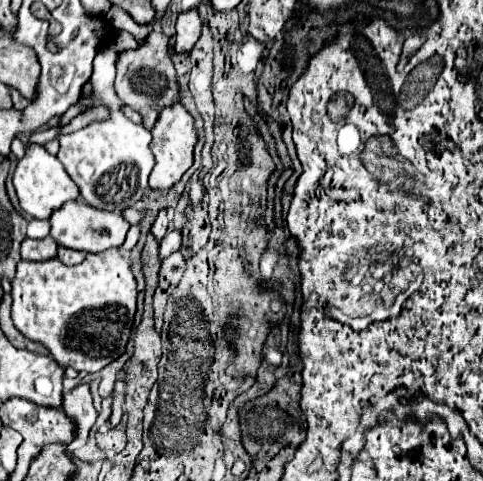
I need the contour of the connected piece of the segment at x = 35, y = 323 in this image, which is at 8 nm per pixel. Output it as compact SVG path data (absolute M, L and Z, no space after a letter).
M119 249L95 255L89 253L83 263L73 267L59 263L59 259L19 261L17 273L11 281L11 297L11 319L17 331L27 339L43 343L61 367L95 373L125 353L137 311L137 283L131 273L129 261L119 253Z

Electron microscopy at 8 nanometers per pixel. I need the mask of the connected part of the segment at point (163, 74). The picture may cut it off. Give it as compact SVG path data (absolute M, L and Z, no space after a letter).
M159 25L153 29L153 33L147 37L147 41L143 45L139 45L139 49L119 53L115 89L119 91L119 97L129 107L133 107L135 111L139 111L143 115L143 127L147 127L147 129L151 129L155 125L163 107L169 107L169 105L175 105L181 101L175 67L169 57L169 37L161 31Z

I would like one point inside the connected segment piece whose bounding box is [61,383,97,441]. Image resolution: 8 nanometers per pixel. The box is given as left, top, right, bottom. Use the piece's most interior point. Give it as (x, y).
(78, 402)

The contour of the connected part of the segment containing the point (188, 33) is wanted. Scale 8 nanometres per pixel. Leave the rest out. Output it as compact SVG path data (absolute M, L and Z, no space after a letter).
M197 9L191 11L183 11L177 17L177 45L175 49L181 53L187 53L193 49L193 45L197 43L199 35L201 35L201 17L197 13Z

